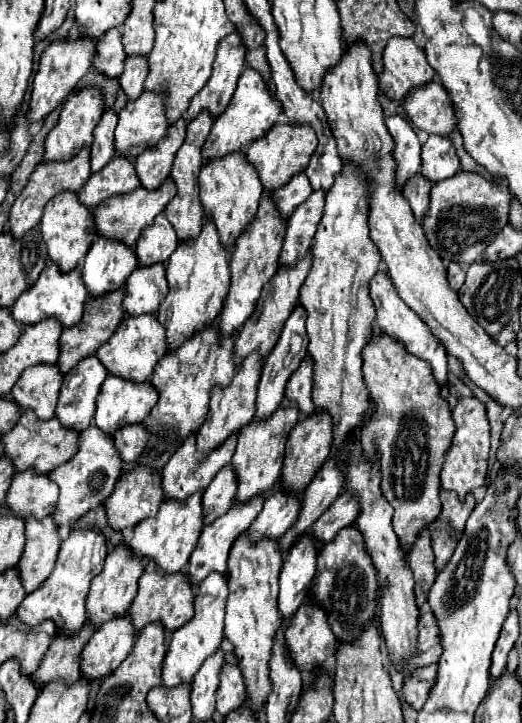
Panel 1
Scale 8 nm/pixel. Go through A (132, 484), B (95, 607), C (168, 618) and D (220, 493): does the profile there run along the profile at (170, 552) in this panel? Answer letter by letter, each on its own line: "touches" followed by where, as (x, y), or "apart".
A: touches (148, 517)
B: touches (132, 551)
C: touches (163, 570)
D: touches (202, 507)

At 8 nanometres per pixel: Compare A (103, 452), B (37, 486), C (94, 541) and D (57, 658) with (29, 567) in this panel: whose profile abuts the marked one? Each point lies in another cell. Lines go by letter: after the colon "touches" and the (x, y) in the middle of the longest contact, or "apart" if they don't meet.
A: touches (54, 521)
B: touches (36, 518)
C: touches (50, 572)
D: apart

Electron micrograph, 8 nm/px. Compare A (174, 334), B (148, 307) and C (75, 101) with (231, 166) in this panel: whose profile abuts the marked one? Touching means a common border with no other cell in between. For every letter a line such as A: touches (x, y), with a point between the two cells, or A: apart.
A: touches (217, 232)
B: apart
C: apart

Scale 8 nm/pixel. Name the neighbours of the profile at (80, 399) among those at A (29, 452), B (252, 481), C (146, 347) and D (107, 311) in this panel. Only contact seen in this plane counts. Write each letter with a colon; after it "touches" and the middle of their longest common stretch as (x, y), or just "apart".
A: touches (64, 426)
B: apart
C: touches (102, 363)
D: touches (78, 362)

